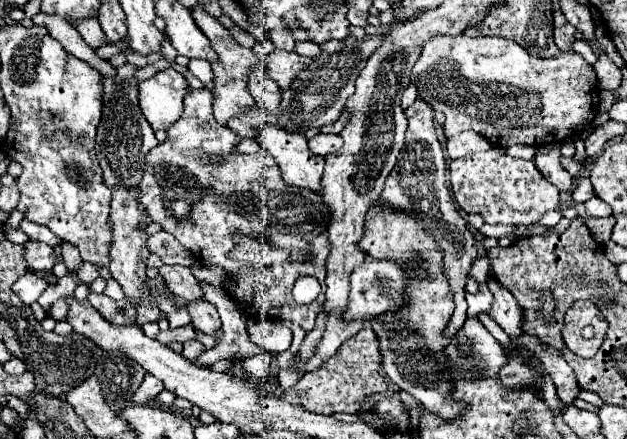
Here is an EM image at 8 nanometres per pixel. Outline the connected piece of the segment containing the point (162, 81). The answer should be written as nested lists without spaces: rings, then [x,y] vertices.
[[[172,67],[158,71],[148,81],[140,83],[140,109],[154,131],[168,129],[184,109],[184,95],[186,95],[188,81],[174,71]]]

